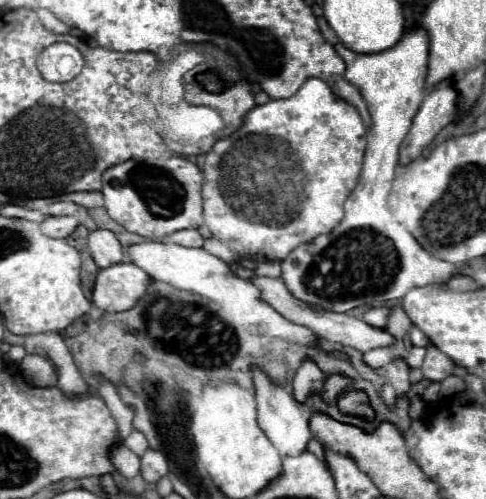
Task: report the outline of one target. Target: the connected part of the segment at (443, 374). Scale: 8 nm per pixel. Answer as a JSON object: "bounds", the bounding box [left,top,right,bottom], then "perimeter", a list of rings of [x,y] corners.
{"bounds":[421,344,455,382],"perimeter":[[[433,344],[427,346],[427,356],[425,356],[425,362],[421,366],[421,372],[427,380],[433,380],[433,382],[441,382],[443,378],[447,378],[455,368],[455,362],[439,352],[439,348],[435,348]]]}

